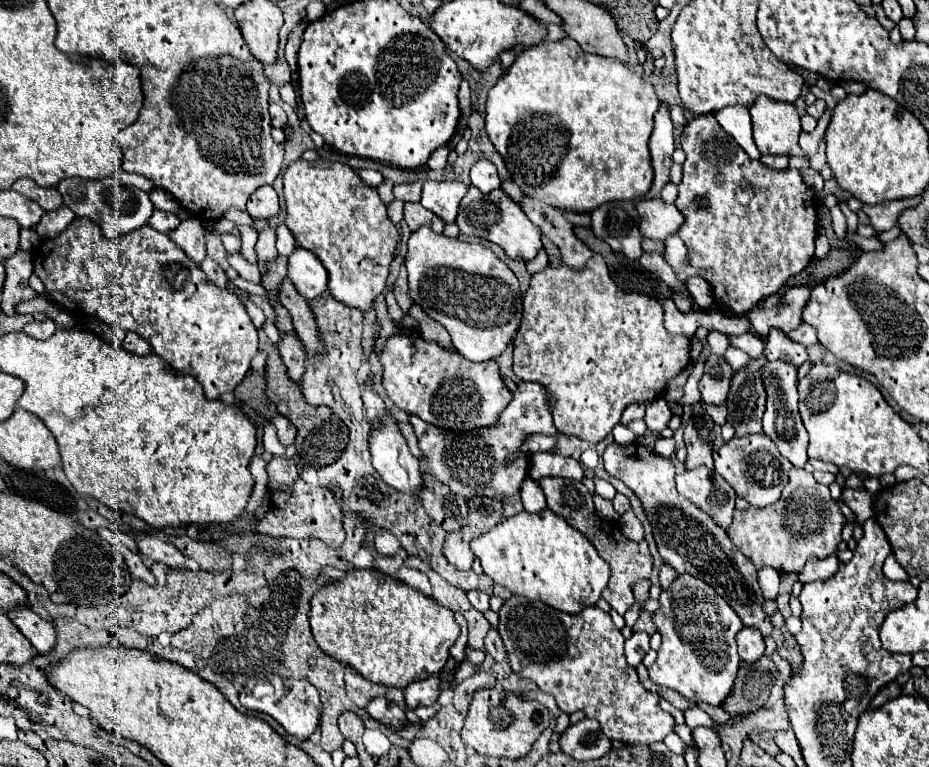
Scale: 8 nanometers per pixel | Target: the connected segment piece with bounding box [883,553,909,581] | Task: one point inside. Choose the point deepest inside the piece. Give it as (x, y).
(892, 569)

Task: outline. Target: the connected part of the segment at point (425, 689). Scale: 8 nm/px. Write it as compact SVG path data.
M435 675L409 683L409 687L403 689L405 705L407 709L417 709L421 705L433 705L439 697L439 679Z

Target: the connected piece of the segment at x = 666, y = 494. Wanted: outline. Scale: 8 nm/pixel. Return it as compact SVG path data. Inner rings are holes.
M641 443L607 445L603 453L605 471L621 479L641 501L645 515L651 523L653 537L657 541L657 551L665 563L669 563L679 575L685 571L697 575L707 585L711 585L741 617L745 625L757 627L765 637L771 635L771 619L763 613L763 595L757 583L757 569L741 551L735 549L727 531L719 527L707 511L695 507L689 499L681 497L675 489L675 467L673 461L661 457Z

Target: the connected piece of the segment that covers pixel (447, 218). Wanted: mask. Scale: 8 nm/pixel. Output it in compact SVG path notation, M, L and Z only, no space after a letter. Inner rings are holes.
M427 181L423 185L421 205L433 211L443 223L453 223L457 217L457 207L467 187L461 181Z

